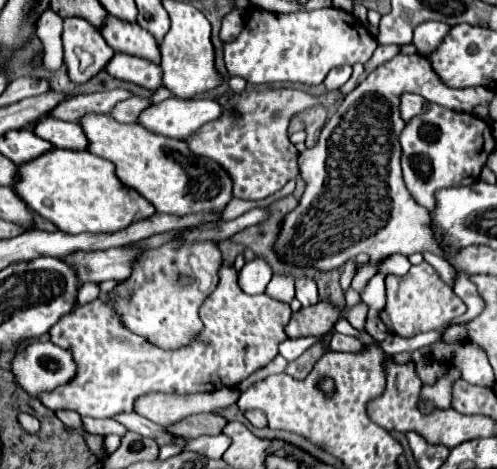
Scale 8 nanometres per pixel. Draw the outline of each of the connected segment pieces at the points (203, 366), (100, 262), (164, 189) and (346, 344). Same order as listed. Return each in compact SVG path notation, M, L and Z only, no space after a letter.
M232 266L220 268L220 282L202 304L200 320L204 322L204 330L200 336L176 350L164 350L132 334L118 318L110 316L110 308L98 298L64 314L50 328L50 340L72 352L78 362L78 374L72 382L54 390L54 394L42 394L40 400L50 410L74 410L80 416L114 418L120 412L134 412L134 402L146 394L198 394L234 388L240 380L274 360L278 344L288 338L284 328L290 318L288 304L270 300L266 294L244 294Z
M108 248L96 252L72 252L62 260L76 268L80 284L104 282L104 280L124 280L130 276L130 266L140 250L134 248Z
M86 114L80 120L84 134L90 140L88 150L116 164L116 176L126 186L146 196L156 212L188 216L196 212L222 212L232 196L232 178L214 160L196 156L186 142L156 136L140 124L122 124L108 114Z
M344 334L332 336L332 350L336 352L356 352L358 348L362 348L362 342L354 336L344 336Z

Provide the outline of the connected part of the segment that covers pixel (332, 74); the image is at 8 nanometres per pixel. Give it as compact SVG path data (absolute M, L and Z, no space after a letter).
M346 64L334 68L328 73L326 80L324 80L324 86L326 86L328 90L336 90L336 88L340 88L344 82L348 82L350 76L352 76L352 66Z

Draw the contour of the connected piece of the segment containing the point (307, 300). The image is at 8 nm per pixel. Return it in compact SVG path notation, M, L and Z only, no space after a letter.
M300 278L300 280L296 280L296 298L300 300L300 304L304 308L318 304L316 282L312 278Z

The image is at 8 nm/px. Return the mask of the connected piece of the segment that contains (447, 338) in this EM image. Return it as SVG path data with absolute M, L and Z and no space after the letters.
M460 322L460 324L454 324L448 328L448 332L444 332L442 340L444 342L456 342L456 340L464 340L468 336L468 330L466 330L466 322Z

